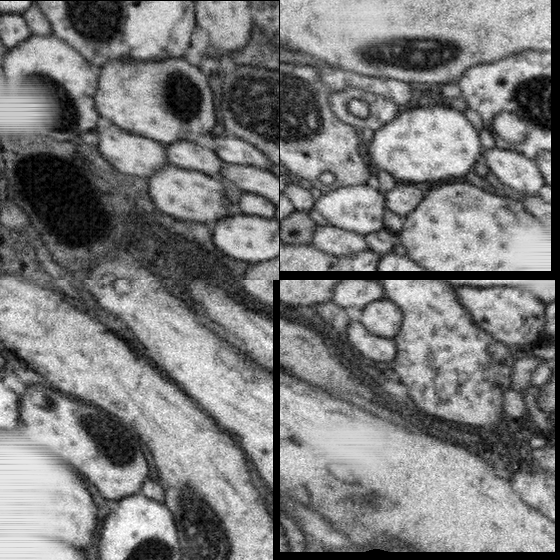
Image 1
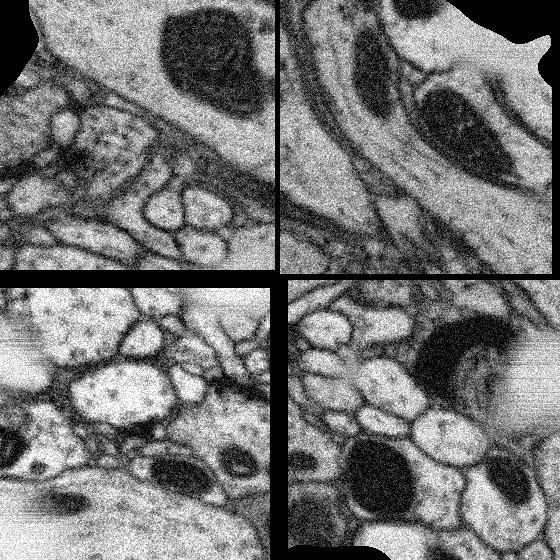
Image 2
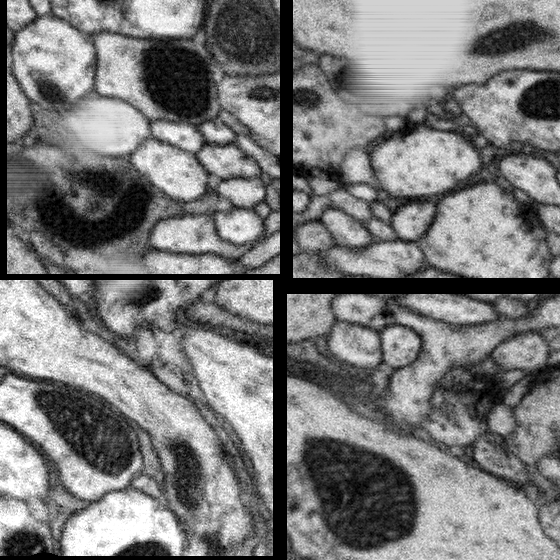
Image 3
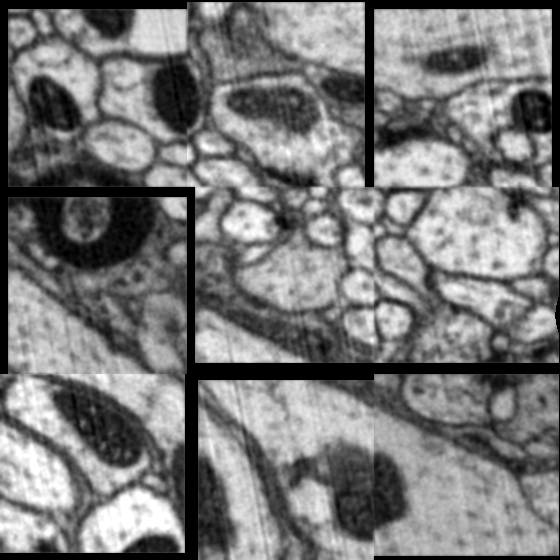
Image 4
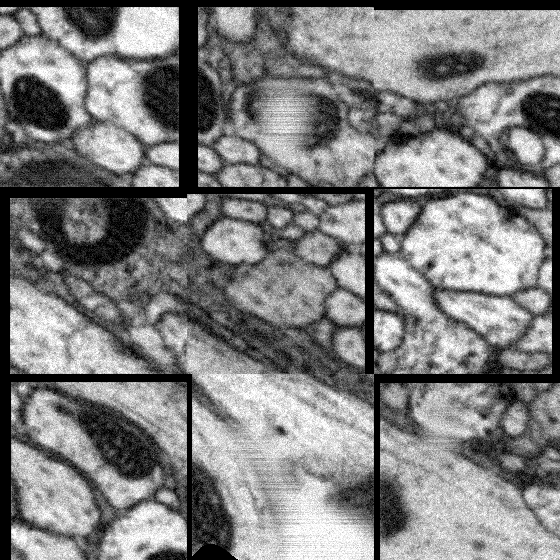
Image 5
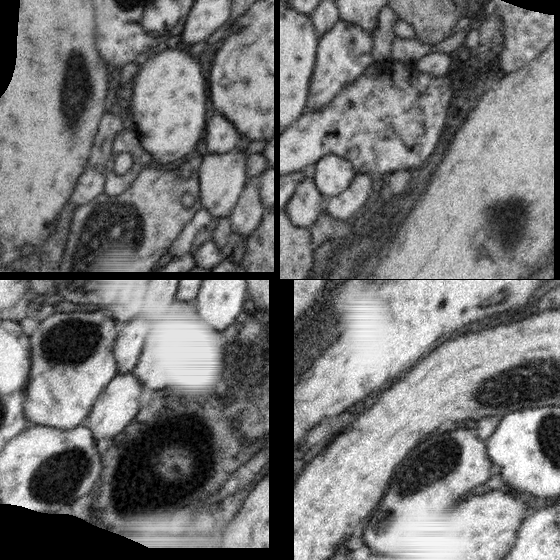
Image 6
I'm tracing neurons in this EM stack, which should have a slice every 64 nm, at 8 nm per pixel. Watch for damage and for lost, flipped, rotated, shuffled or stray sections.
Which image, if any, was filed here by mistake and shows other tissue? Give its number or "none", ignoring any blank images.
none

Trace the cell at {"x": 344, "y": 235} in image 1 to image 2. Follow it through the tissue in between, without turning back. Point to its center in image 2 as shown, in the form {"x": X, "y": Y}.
{"x": 238, "y": 325}

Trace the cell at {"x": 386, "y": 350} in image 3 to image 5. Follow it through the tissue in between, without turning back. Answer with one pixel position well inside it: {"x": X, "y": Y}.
{"x": 385, "y": 329}

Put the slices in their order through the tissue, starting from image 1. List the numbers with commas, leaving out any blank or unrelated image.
1, 6, 5, 4, 2, 3

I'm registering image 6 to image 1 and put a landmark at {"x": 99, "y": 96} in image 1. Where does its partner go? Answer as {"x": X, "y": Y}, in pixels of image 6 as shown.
{"x": 62, "y": 422}

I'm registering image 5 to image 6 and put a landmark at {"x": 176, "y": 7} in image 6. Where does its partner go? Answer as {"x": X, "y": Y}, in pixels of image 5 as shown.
{"x": 530, "y": 159}

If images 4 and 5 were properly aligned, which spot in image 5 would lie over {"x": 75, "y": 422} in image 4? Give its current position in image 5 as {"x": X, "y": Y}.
{"x": 87, "y": 438}

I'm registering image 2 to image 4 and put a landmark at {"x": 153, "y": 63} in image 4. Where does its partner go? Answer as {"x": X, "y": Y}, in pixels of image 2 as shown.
{"x": 405, "y": 514}

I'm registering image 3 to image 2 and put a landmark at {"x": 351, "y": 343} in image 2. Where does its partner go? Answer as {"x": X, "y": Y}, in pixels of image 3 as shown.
{"x": 218, "y": 215}

